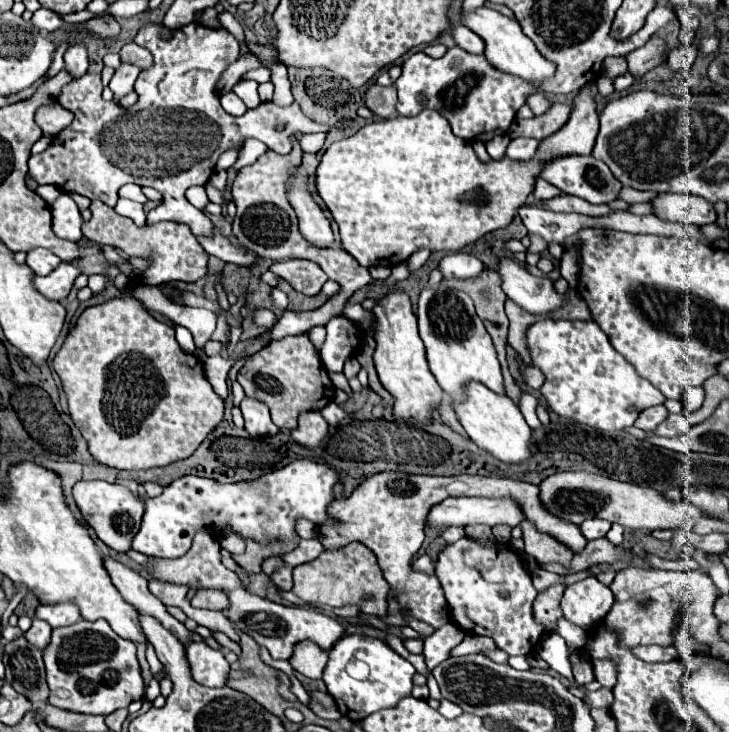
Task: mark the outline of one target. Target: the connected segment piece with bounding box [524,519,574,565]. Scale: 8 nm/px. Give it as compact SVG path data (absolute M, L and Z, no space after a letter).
M524 519L524 553L538 559L538 563L564 563L570 565L572 551L550 535L542 535L534 523Z

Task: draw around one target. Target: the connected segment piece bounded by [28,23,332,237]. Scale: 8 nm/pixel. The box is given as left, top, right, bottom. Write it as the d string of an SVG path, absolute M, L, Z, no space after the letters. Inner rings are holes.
M190 23L186 27L176 29L168 41L164 41L160 37L162 29L164 29L164 25L146 25L140 29L140 33L134 39L136 45L146 47L154 57L154 65L150 69L144 69L136 79L136 87L134 87L138 93L136 105L115 107L114 101L104 101L102 99L104 86L100 74L87 72L86 75L70 81L66 87L62 87L56 101L74 113L74 121L66 129L62 129L58 135L52 137L52 143L48 145L48 149L44 153L32 155L28 161L28 167L30 167L32 179L36 179L40 185L54 185L62 193L78 193L88 199L100 199L108 207L116 205L118 189L126 183L154 187L160 193L164 193L164 201L160 203L160 207L156 207L148 213L148 223L174 221L174 223L186 223L190 227L194 225L194 235L200 237L200 235L210 233L212 221L208 219L208 215L204 211L196 209L194 205L190 205L186 201L184 191L192 185L204 185L210 179L210 175L214 173L216 161L224 151L236 147L238 141L242 141L242 139L254 137L254 139L260 139L262 143L266 143L268 149L286 155L292 151L298 135L308 135L308 133L318 133L318 131L328 133L328 131L332 131L332 127L326 127L324 123L310 121L302 113L298 103L292 103L288 107L278 107L274 103L262 103L258 109L250 109L242 117L228 115L222 109L214 87L216 87L220 73L230 63L234 63L238 59L240 43L226 29L208 29L200 23ZM278 123L284 123L286 129L276 131Z

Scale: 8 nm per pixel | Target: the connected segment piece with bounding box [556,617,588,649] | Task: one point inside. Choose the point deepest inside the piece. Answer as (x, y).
(575, 637)

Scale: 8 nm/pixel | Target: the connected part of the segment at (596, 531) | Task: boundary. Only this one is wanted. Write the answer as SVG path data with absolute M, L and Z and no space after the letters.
M586 519L582 525L580 525L580 531L582 535L592 541L592 539L600 539L608 533L610 529L610 523L608 521L602 521L602 519Z

